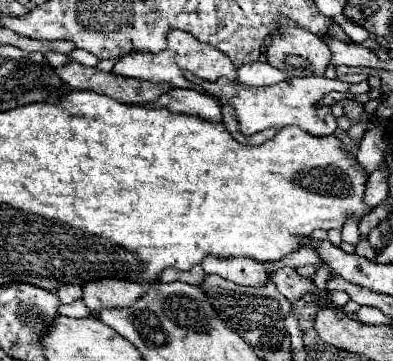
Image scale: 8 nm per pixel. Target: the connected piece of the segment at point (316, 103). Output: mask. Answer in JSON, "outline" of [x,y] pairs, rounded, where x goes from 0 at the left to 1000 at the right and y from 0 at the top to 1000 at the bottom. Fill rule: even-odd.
{"outline":[[[473,208],[473,213],[483,224],[494,219],[524,258],[545,263],[550,274],[565,274],[565,291],[595,296],[595,319],[606,324],[611,363],[621,374],[646,374],[646,368],[687,357],[687,352],[718,357],[733,346],[758,346],[763,357],[774,357],[804,380],[845,374],[855,357],[855,324],[845,319],[840,296],[824,291],[819,269],[840,252],[896,258],[896,263],[941,252],[936,224],[891,235],[891,230],[875,230],[865,219],[835,219],[835,213],[748,213],[748,219],[728,219],[728,224],[712,224],[702,235],[682,235],[682,241],[636,241],[636,235],[611,230],[611,224],[585,224],[570,213],[560,213],[545,230],[509,224],[504,213],[489,213],[489,208]]]}

